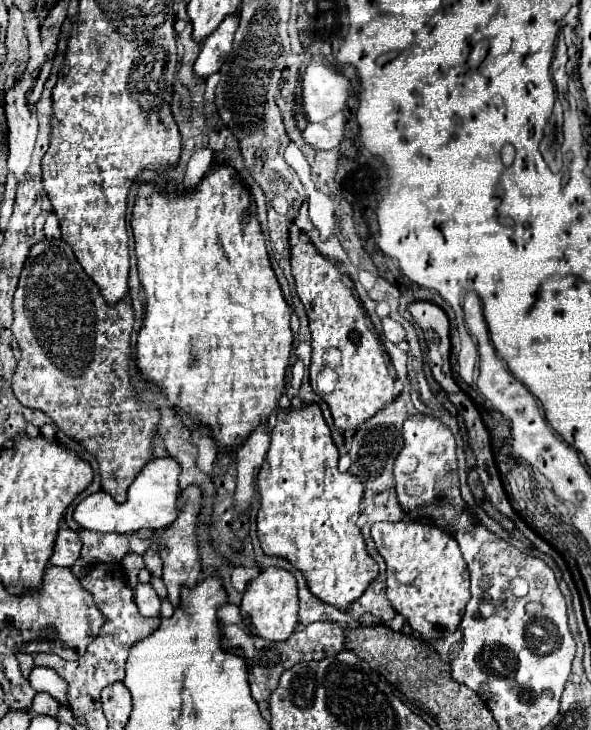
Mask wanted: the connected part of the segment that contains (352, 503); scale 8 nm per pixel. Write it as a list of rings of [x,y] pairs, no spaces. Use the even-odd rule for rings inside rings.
[[[317,405],[277,415],[267,459],[257,475],[261,495],[257,535],[263,553],[283,557],[299,569],[317,599],[349,611],[351,603],[379,575],[379,567],[369,557],[359,527],[355,527],[363,483],[351,473],[339,473],[337,461],[339,451]]]

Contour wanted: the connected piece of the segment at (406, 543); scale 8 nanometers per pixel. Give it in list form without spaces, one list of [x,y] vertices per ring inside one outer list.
[[[399,521],[371,527],[377,553],[387,563],[387,599],[425,639],[455,633],[469,601],[469,571],[453,537],[429,523]]]

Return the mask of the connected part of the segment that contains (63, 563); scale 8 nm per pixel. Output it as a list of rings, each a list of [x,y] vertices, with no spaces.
[[[59,529],[49,563],[57,567],[71,567],[79,559],[79,553],[81,553],[79,535],[71,529]]]

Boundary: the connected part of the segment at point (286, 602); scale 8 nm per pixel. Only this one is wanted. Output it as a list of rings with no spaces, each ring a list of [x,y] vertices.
[[[269,567],[261,571],[259,577],[247,585],[239,609],[251,633],[269,641],[287,641],[287,637],[297,629],[299,599],[297,599],[295,577],[279,567]]]

